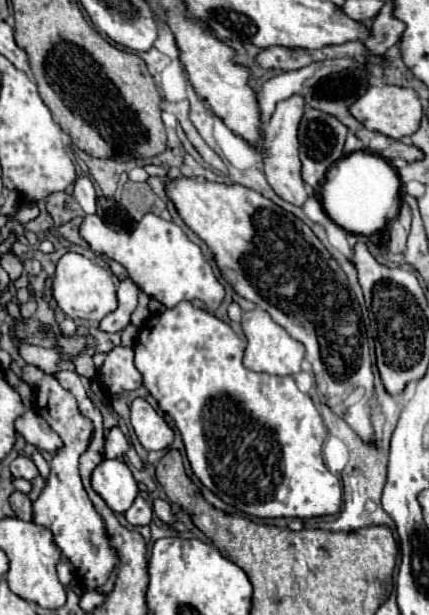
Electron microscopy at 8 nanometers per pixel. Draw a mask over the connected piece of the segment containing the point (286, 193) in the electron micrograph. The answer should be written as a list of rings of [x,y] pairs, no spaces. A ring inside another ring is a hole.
[[[295,93],[289,99],[283,99],[277,103],[275,113],[271,115],[269,123],[263,127],[265,131],[265,139],[263,139],[263,161],[265,161],[265,173],[267,173],[267,181],[273,187],[273,191],[297,205],[303,207],[309,201],[309,193],[305,189],[305,181],[301,177],[301,161],[299,161],[299,137],[297,137],[297,129],[299,129],[299,121],[303,117],[303,107],[305,107],[305,99],[303,95]]]

